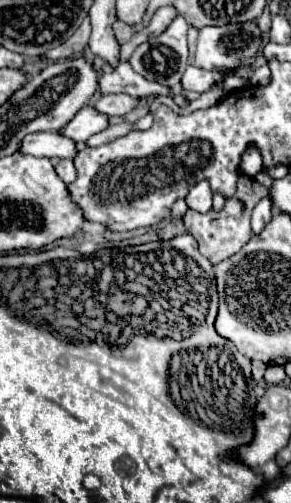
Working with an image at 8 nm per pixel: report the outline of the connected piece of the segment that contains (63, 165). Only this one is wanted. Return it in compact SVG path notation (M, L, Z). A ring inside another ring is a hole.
M62 159L58 165L56 165L56 173L58 177L64 181L64 183L72 183L76 179L76 167L70 159Z

